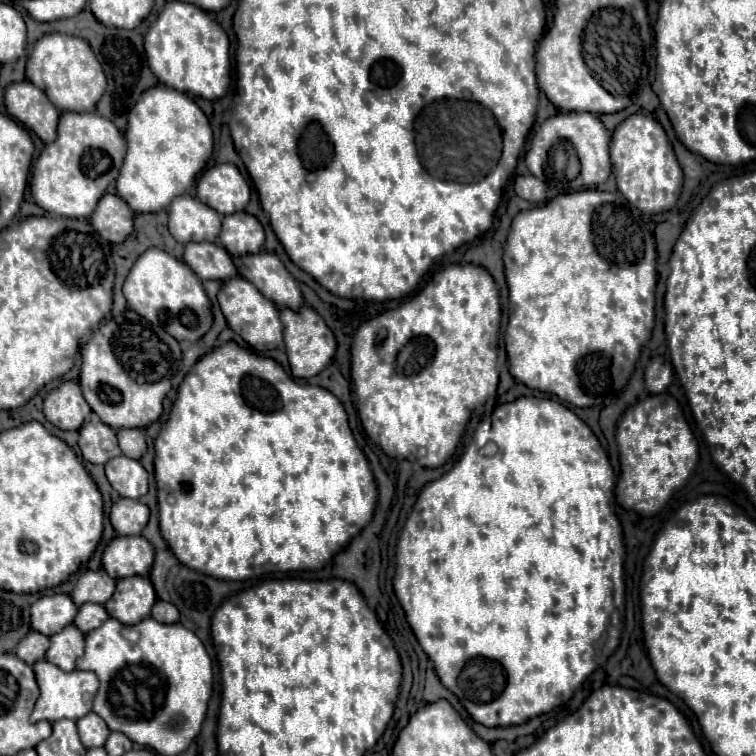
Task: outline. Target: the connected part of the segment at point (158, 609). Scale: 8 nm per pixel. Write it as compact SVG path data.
M158 600L156 606L152 608L152 618L156 618L158 622L164 622L164 624L172 624L172 622L178 622L180 620L180 614L176 610L176 606L172 606L170 602L164 602L164 600Z

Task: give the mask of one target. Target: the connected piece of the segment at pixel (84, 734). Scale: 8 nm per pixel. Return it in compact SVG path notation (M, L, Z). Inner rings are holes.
M90 712L86 714L84 718L76 720L76 726L78 726L78 734L80 734L80 740L86 748L94 748L94 746L104 746L104 742L108 740L110 736L110 728L106 726L106 722Z

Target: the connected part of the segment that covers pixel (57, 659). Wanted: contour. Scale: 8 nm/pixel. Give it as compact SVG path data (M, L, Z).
M74 624L50 636L50 648L46 652L46 660L60 666L62 670L74 670L76 660L82 654L84 654L84 634Z

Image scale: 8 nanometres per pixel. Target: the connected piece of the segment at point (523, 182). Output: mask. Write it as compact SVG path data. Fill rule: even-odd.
M532 174L516 176L516 180L514 180L514 190L516 190L516 194L518 194L520 198L530 200L530 202L534 202L534 204L538 204L538 202L542 202L542 200L546 198L546 184L544 184L540 178L532 176Z

